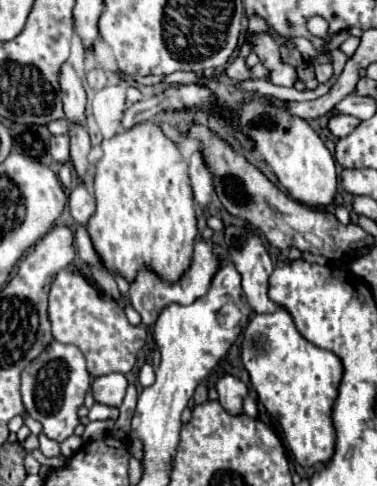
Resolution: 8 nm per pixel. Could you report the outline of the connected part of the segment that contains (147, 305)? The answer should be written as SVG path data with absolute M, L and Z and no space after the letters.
M198 240L194 244L194 256L192 256L192 264L190 268L180 276L180 280L176 282L168 282L160 276L156 276L156 272L152 272L150 268L142 268L136 278L130 282L130 302L132 302L132 308L142 316L142 322L144 326L150 326L156 322L158 314L162 312L162 308L166 308L168 304L172 302L178 302L178 304L192 304L196 298L204 296L210 288L210 280L212 276L216 274L218 270L218 260L212 252L212 246L208 242L202 242Z

